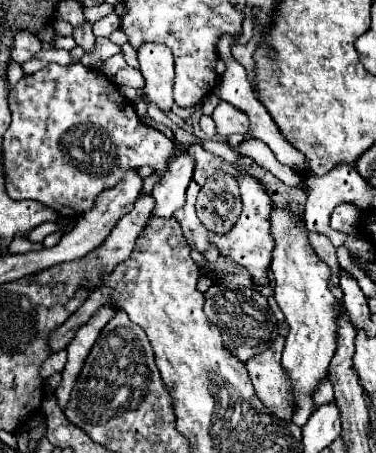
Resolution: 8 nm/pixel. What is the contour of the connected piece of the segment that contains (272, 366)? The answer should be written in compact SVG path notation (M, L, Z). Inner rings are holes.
M277 337L269 349L251 357L245 367L253 381L255 393L261 403L281 419L291 419L293 413L293 397L287 375L281 371L281 353L283 353L283 337Z

